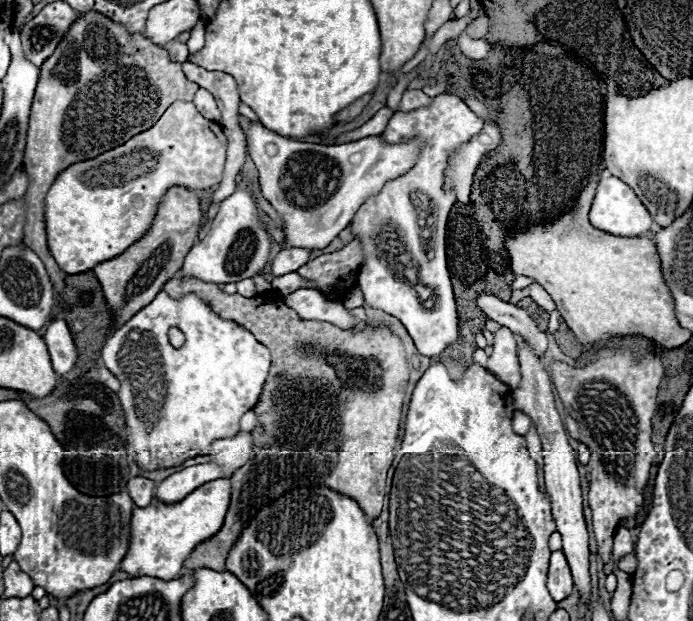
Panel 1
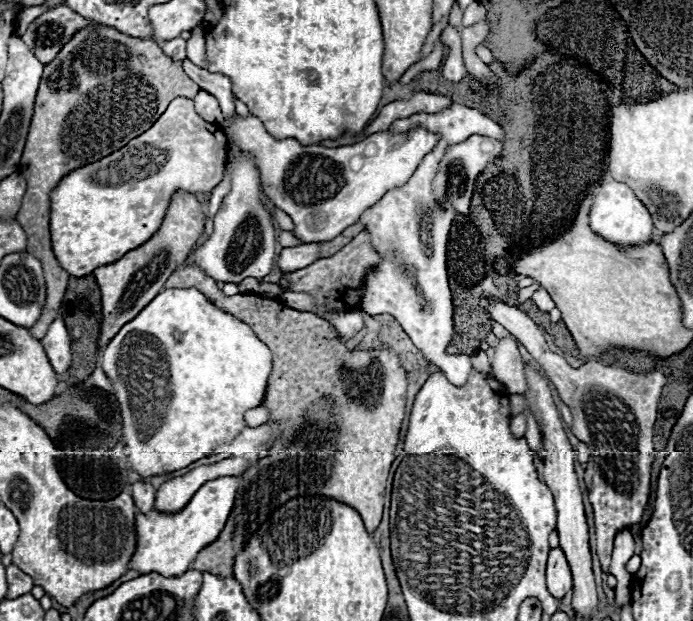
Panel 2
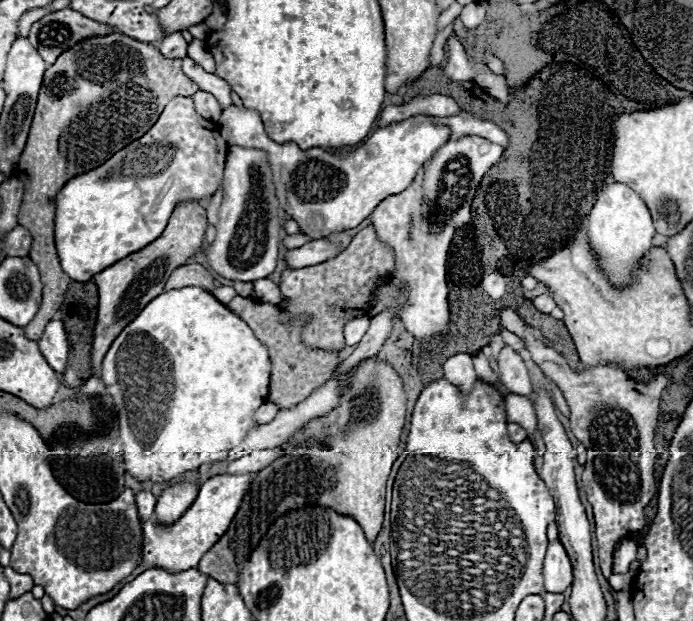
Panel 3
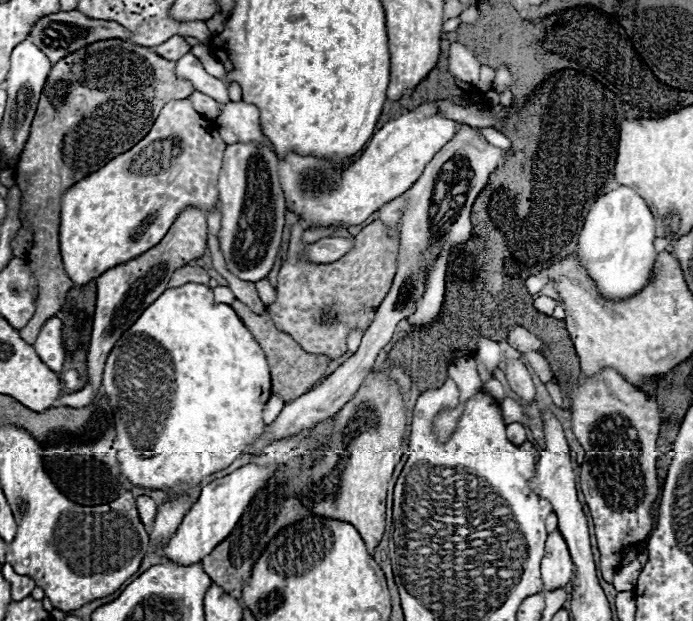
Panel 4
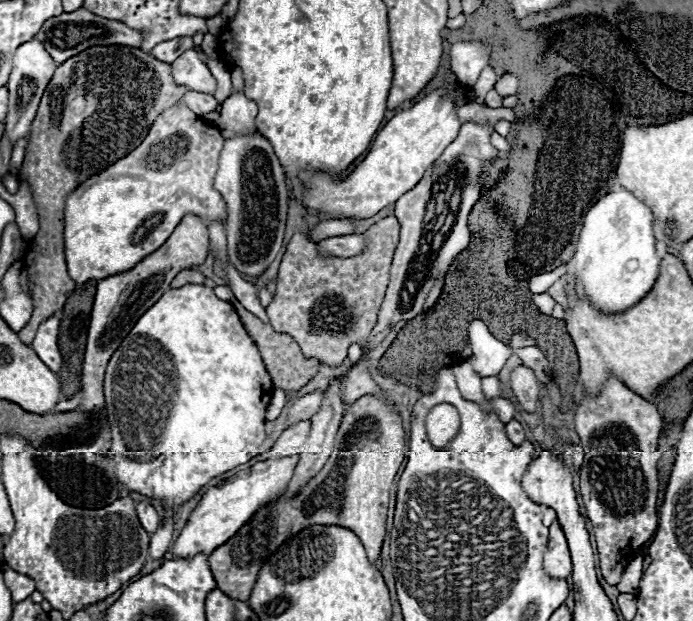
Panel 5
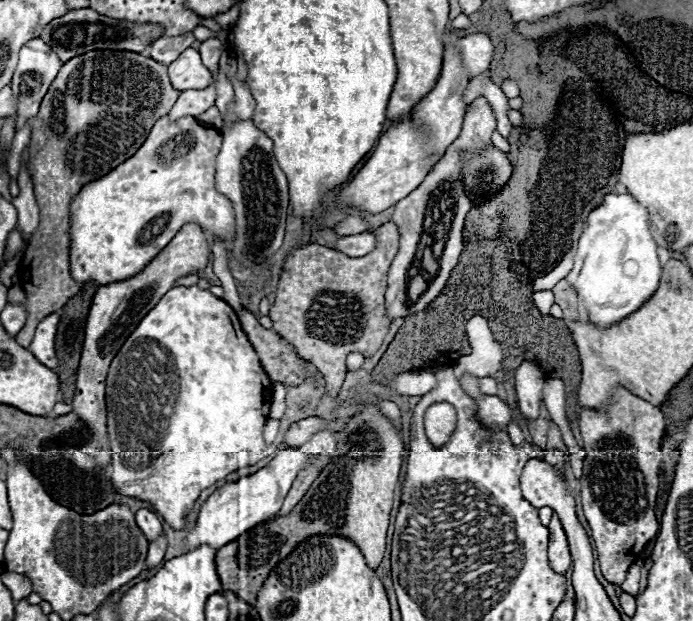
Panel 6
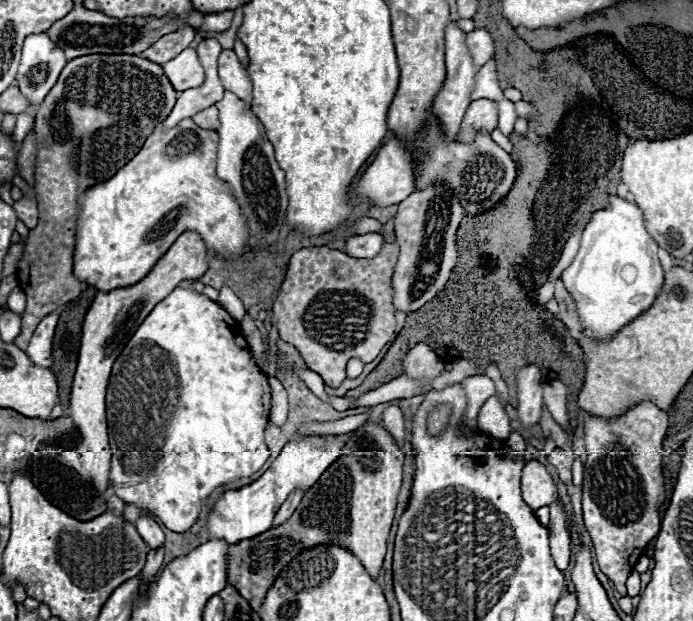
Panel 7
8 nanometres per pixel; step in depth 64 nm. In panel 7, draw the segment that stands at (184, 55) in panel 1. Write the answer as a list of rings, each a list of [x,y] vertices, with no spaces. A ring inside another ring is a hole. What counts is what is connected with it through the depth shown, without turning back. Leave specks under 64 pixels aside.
[[[184,28],[178,32],[166,34],[158,42],[154,42],[148,50],[144,50],[140,56],[148,58],[156,64],[166,64],[168,60],[176,58],[176,54],[180,54],[184,48],[188,48],[192,40],[194,40],[194,28]]]

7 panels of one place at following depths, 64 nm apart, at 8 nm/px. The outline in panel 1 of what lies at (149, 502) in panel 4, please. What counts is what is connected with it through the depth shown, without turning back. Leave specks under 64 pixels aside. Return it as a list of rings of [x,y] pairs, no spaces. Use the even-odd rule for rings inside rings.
[[[136,476],[128,482],[128,494],[132,496],[136,506],[148,506],[154,496],[154,482],[144,476]]]

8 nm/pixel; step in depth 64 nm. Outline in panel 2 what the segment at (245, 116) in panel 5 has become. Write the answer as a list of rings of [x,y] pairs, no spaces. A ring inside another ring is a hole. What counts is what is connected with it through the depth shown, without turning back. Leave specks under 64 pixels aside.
[[[256,116],[230,118],[230,130],[226,130],[226,134],[230,134],[242,150],[254,156],[264,184],[264,194],[274,202],[276,208],[284,210],[292,218],[294,222],[292,234],[304,244],[328,242],[348,226],[356,224],[360,214],[368,206],[376,204],[384,196],[384,192],[392,190],[392,186],[402,186],[414,174],[416,166],[420,164],[420,158],[424,158],[424,154],[428,154],[428,150],[432,150],[432,146],[436,144],[436,134],[428,134],[428,130],[412,130],[408,134],[376,132],[356,144],[338,146],[338,148],[326,148],[318,144],[302,146],[294,138],[284,138],[284,140],[272,138]]]

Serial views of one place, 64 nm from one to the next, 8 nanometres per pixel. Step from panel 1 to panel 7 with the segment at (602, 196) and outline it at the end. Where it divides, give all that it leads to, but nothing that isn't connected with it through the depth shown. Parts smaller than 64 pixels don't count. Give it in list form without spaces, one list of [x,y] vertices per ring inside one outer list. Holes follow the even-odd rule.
[[[610,196],[608,200],[608,208],[592,214],[582,232],[574,262],[562,274],[564,286],[576,302],[582,326],[592,338],[608,338],[648,310],[664,280],[664,272],[658,262],[658,244],[644,228],[642,210],[620,196]]]

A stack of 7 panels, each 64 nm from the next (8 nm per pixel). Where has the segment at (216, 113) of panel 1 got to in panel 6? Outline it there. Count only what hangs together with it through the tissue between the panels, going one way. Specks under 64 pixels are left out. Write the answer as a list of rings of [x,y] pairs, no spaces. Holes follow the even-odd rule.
[[[214,84],[204,88],[204,90],[184,90],[180,94],[178,102],[174,104],[174,108],[170,110],[170,118],[180,118],[184,114],[198,116],[198,114],[206,112],[208,108],[212,108],[214,100],[216,100]]]

